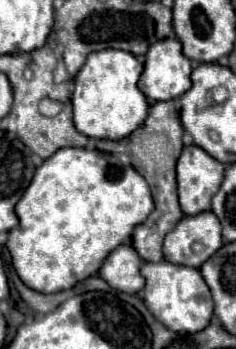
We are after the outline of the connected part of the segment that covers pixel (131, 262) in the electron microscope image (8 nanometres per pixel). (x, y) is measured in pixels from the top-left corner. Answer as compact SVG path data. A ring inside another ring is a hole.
M131 244L117 246L99 270L99 276L115 290L137 294L145 286L145 278L139 272L141 258Z

